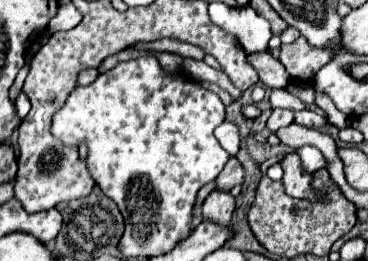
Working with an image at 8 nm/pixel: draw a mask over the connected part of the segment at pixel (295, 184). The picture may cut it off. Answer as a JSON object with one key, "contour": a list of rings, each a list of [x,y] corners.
{"contour":[[[290,152],[290,154],[284,154],[284,158],[280,160],[280,166],[284,170],[284,186],[286,186],[286,194],[292,196],[292,198],[308,198],[308,200],[314,200],[318,198],[320,194],[312,190],[310,182],[306,180],[306,176],[310,176],[312,180],[312,174],[306,174],[300,166],[300,158],[296,152]]]}

